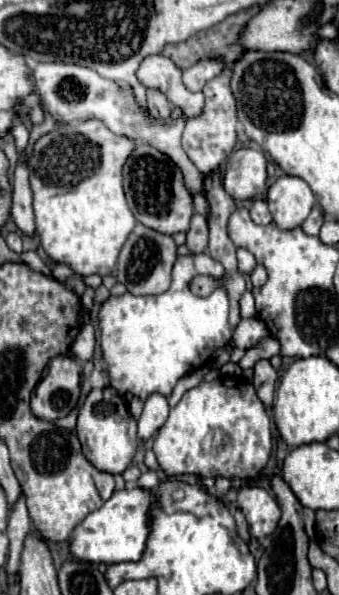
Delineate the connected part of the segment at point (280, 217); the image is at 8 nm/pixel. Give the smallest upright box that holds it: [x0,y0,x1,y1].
[268,176,316,230]

